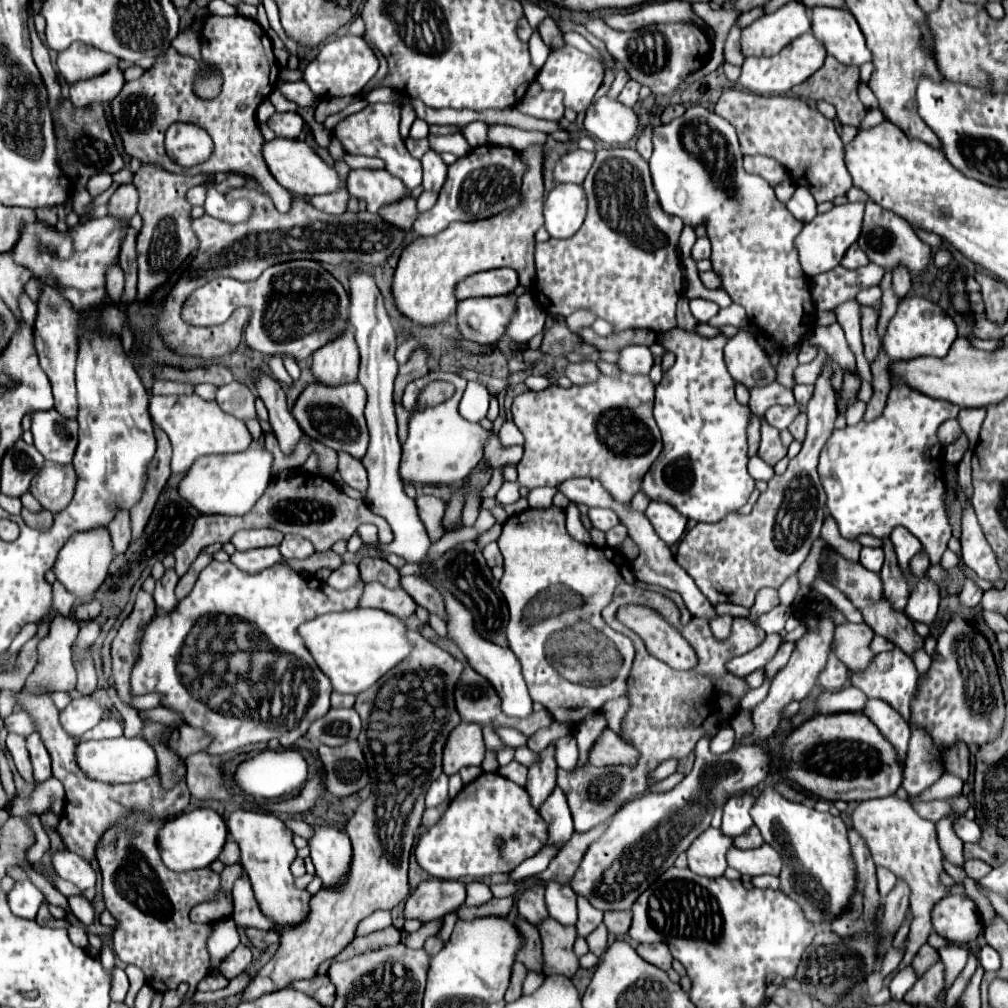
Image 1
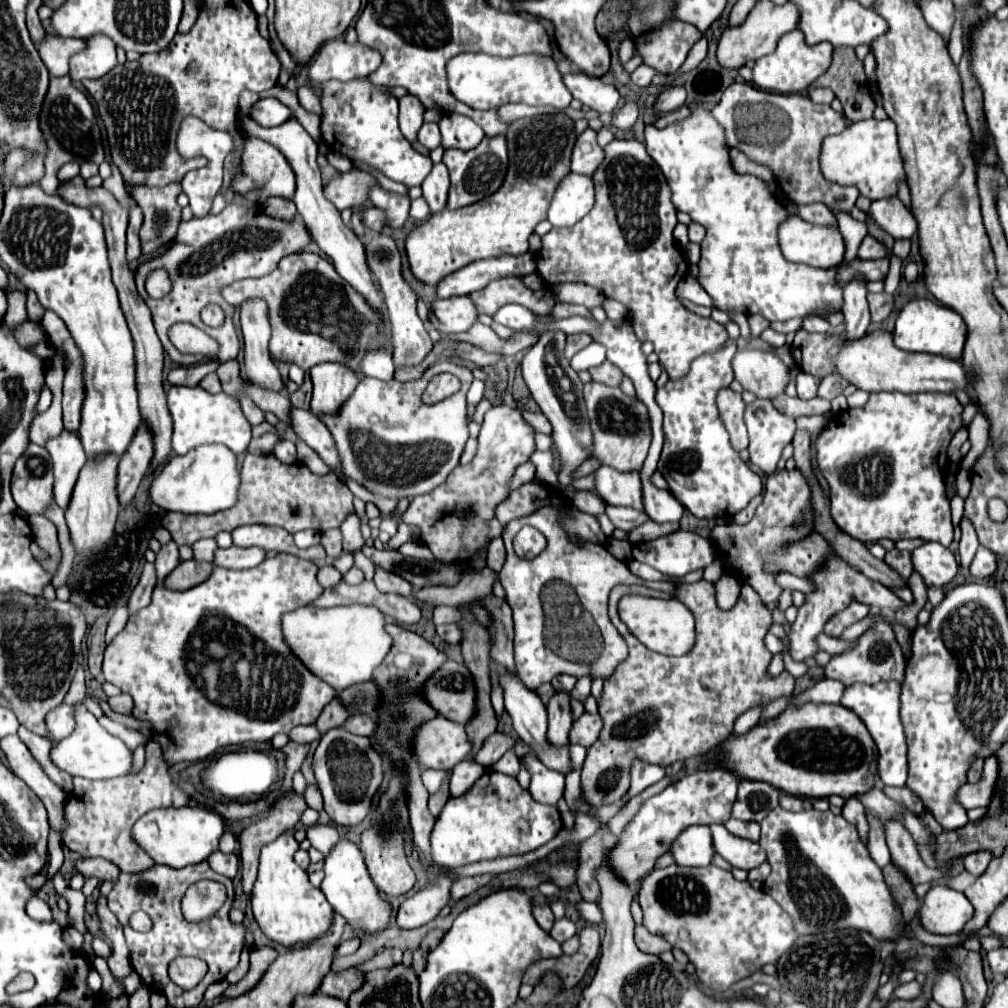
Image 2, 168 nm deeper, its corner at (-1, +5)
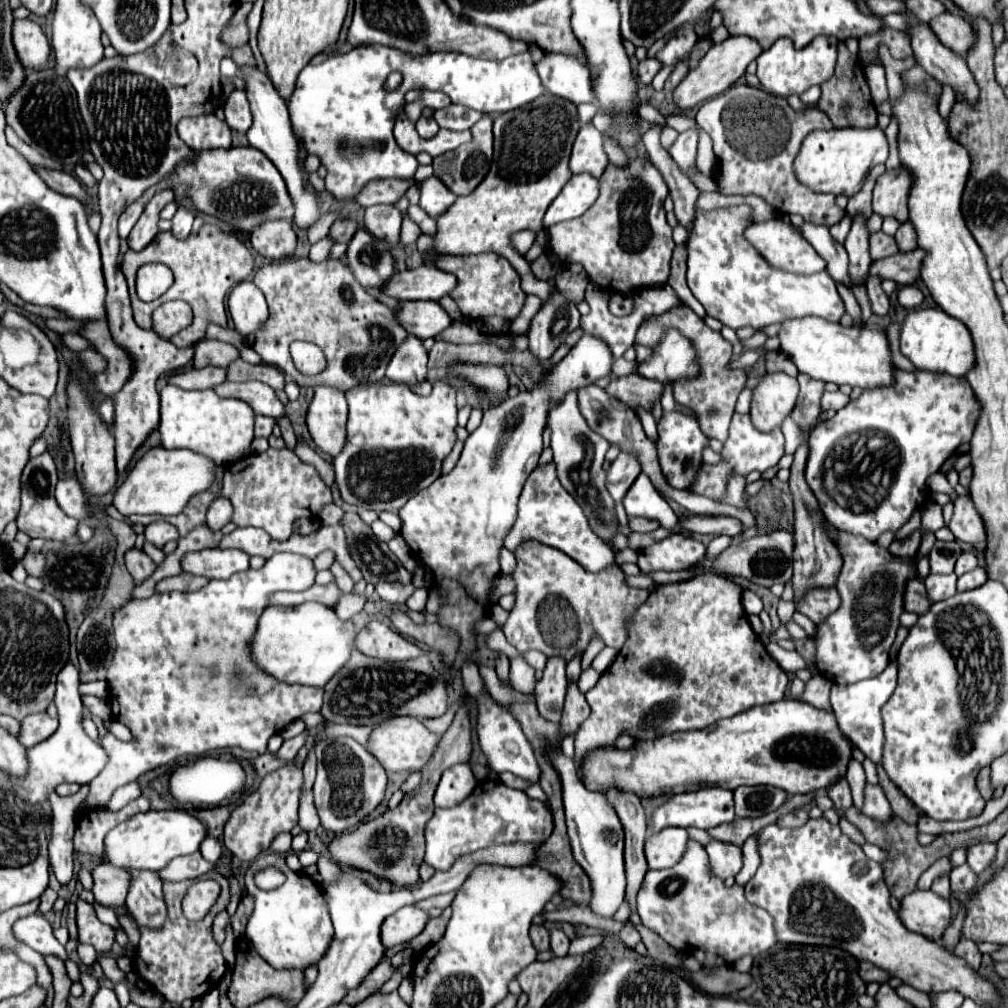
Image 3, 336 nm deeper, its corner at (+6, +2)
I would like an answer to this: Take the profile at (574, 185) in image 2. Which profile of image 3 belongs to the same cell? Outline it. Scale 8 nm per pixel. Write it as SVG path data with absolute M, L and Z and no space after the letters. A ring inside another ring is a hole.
M572 175L570 181L564 185L560 195L552 201L544 215L544 227L556 225L560 221L570 221L586 213L586 209L598 197L598 179L592 175Z

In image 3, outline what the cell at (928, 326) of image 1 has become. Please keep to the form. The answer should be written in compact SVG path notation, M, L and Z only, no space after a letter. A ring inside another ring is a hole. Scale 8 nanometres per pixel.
M942 309L910 311L902 321L900 351L922 371L940 371L962 377L974 365L974 347L966 325Z

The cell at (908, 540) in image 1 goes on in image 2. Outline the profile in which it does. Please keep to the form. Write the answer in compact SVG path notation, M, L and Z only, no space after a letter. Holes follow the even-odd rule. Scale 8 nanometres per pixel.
M927 542L913 552L915 570L925 578L927 586L945 586L957 574L957 560L953 552L939 542Z

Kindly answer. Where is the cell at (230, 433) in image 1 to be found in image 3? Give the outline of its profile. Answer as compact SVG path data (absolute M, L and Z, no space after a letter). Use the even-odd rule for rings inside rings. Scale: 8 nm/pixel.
M166 385L160 391L160 435L164 449L192 449L226 467L252 453L254 411L244 401L224 399L214 391L184 391Z

